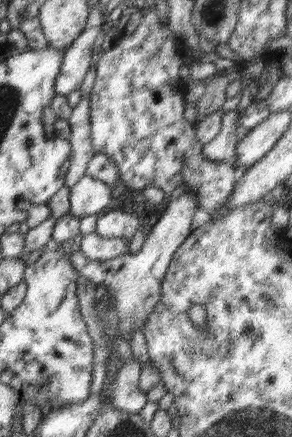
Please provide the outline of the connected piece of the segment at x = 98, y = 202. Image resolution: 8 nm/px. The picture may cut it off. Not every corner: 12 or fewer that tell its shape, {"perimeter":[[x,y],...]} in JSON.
{"perimeter":[[84,174],[69,192],[76,217],[104,212],[108,184]]}

